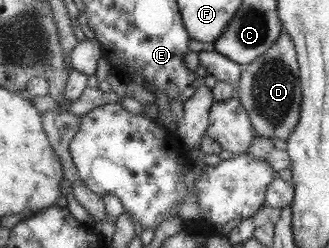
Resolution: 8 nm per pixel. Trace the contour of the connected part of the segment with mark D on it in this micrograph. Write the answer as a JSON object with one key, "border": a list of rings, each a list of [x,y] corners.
{"border":[[[284,30],[280,33],[280,38],[264,55],[242,66],[238,87],[231,97],[243,105],[245,113],[251,118],[252,129],[259,136],[287,140],[300,122],[302,95],[296,50],[288,34]]]}

